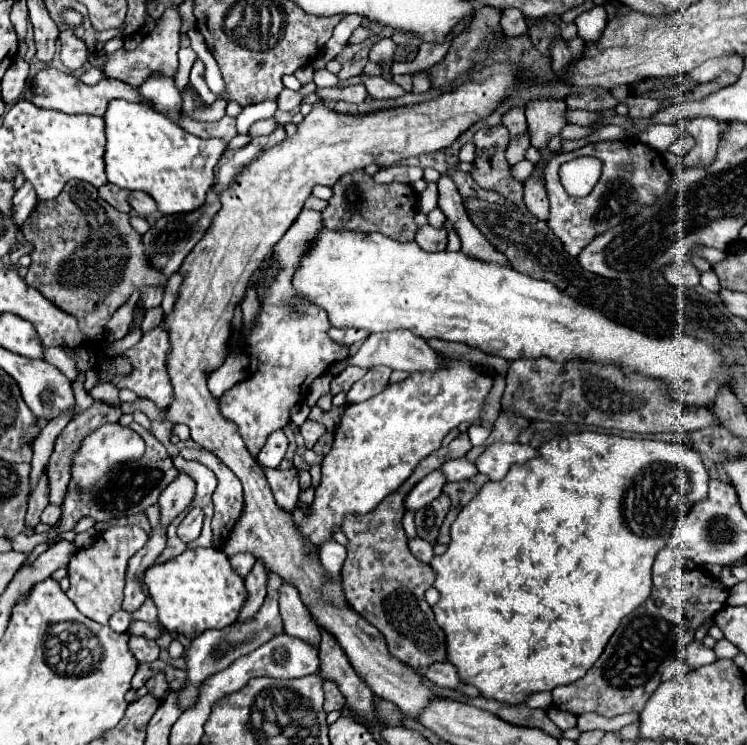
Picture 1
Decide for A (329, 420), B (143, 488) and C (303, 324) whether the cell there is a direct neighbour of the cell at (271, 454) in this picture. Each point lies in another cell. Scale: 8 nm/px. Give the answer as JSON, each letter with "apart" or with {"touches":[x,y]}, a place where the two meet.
{"A":"apart","B":"apart","C":{"touches":[266,439]}}

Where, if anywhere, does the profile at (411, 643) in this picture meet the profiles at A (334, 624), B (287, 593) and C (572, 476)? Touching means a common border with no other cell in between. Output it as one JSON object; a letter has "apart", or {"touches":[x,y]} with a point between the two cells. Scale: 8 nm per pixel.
{"A":{"touches":[382,636]},"B":"apart","C":{"touches":[442,630]}}

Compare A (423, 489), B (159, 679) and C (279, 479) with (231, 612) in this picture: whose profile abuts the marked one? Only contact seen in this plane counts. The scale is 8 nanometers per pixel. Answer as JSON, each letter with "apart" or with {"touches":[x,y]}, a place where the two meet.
{"A":"apart","B":"apart","C":"apart"}

